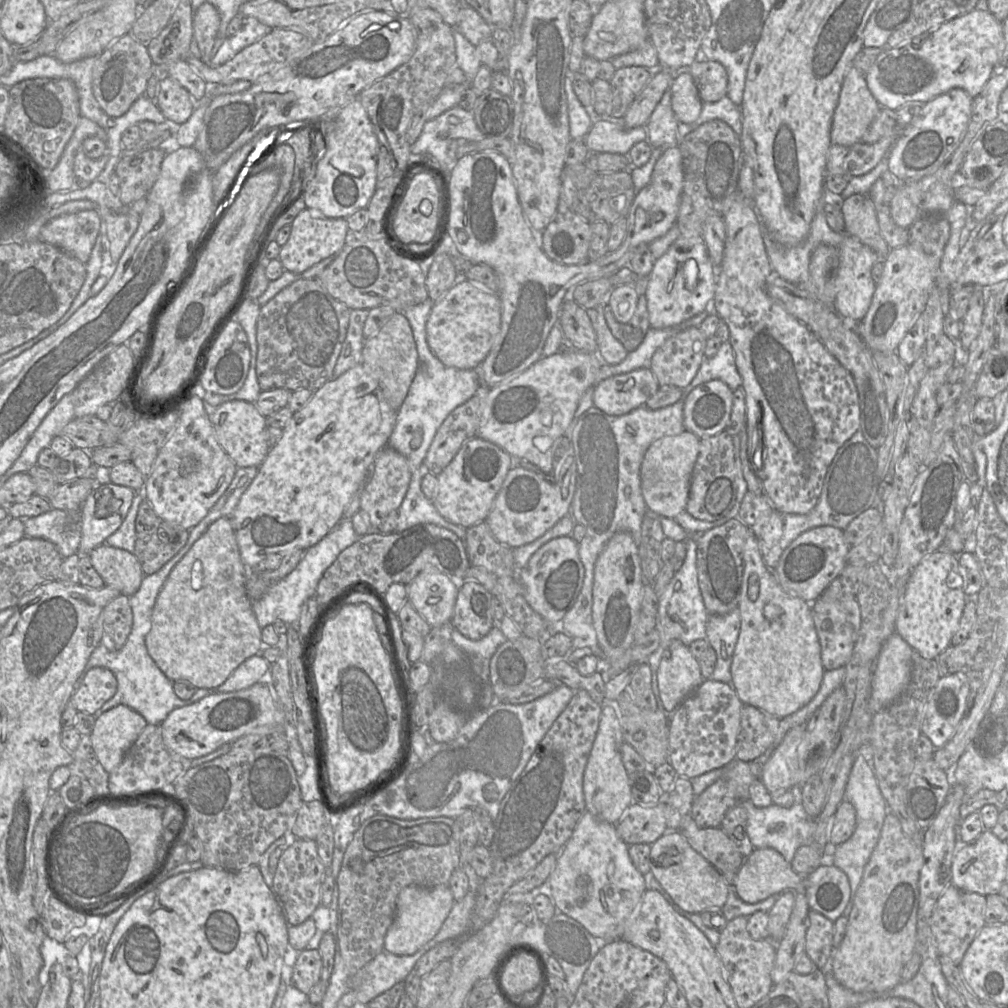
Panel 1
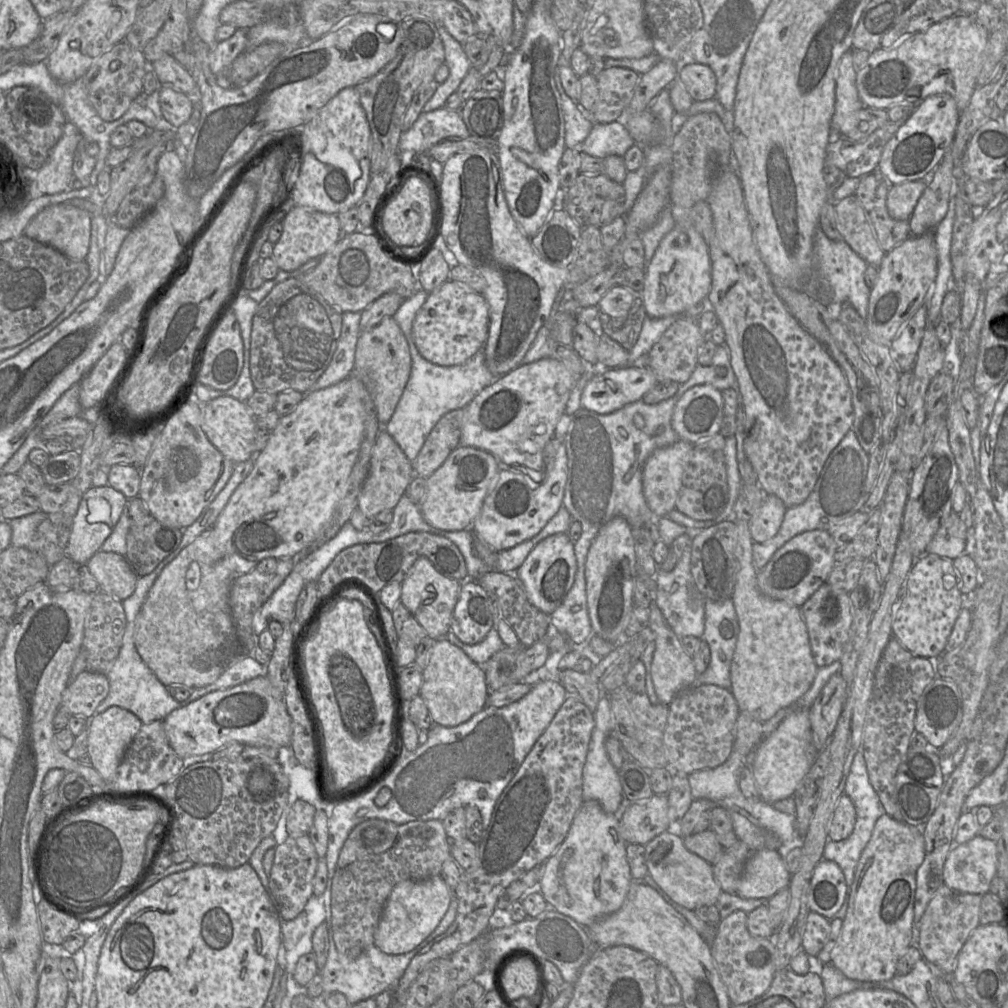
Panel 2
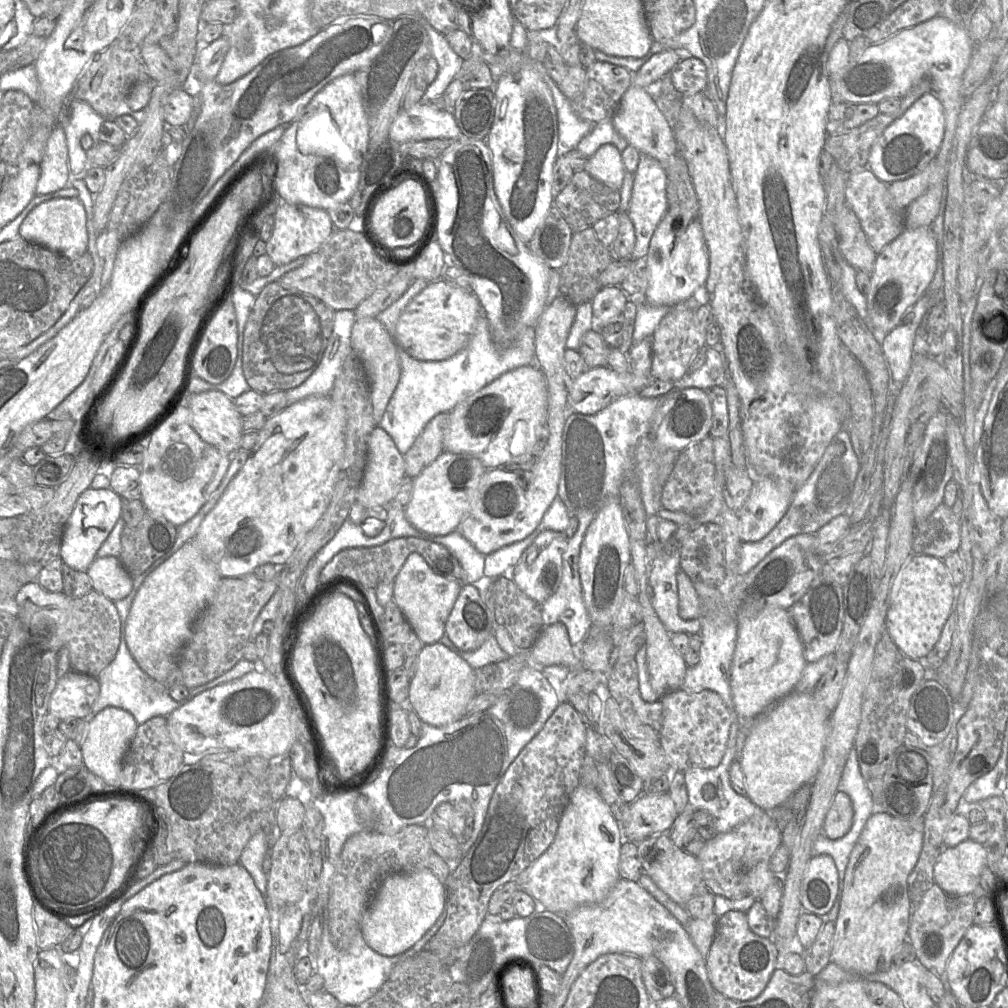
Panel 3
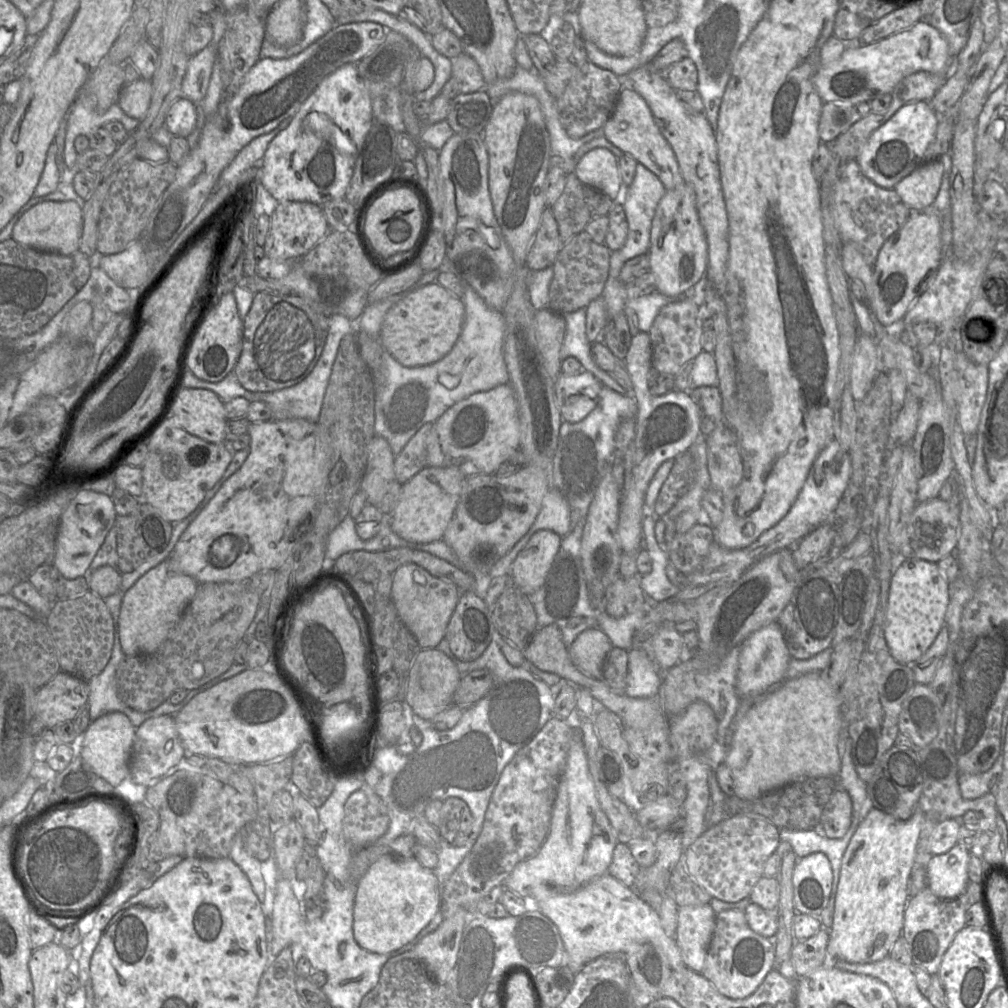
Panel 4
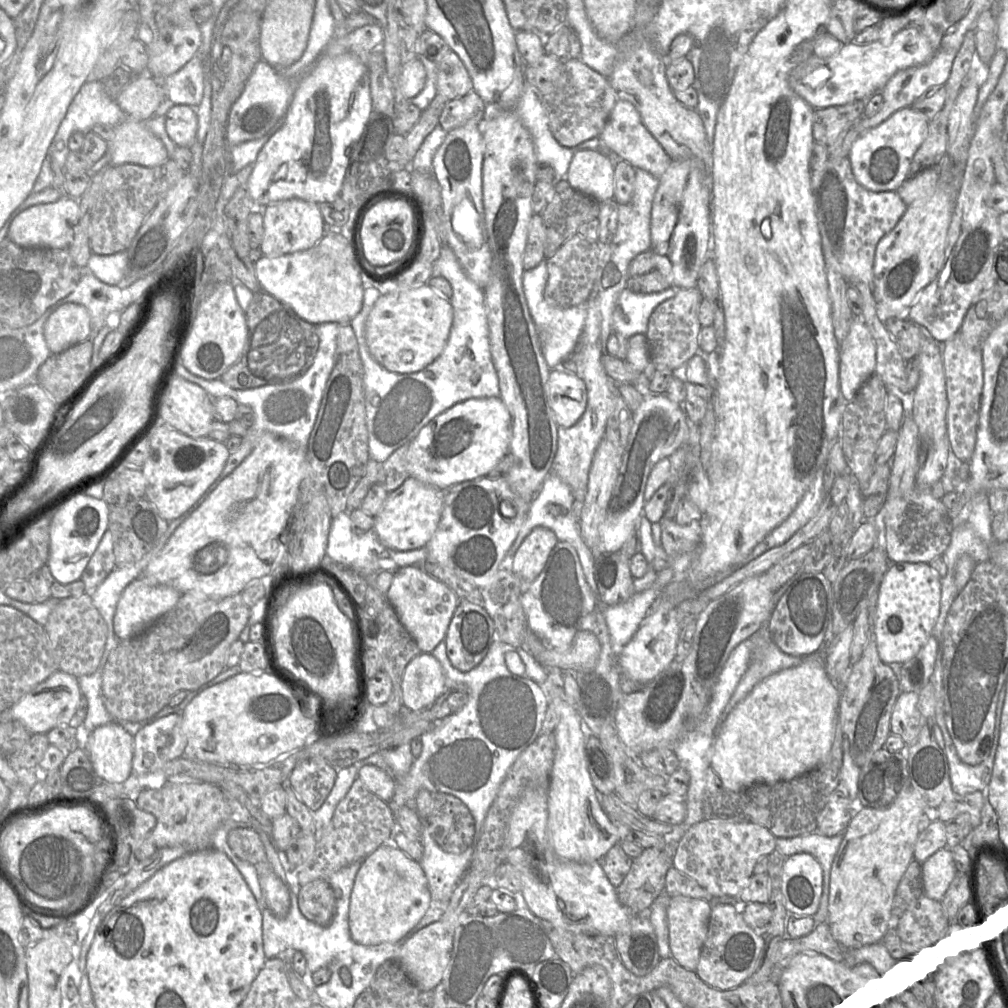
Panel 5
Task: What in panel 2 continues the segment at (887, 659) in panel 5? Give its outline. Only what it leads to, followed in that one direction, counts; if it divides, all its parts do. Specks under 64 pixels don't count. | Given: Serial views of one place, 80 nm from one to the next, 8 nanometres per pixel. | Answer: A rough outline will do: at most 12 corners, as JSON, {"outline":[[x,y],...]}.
{"outline":[[916,559],[892,635],[937,659],[963,608],[953,559]]}

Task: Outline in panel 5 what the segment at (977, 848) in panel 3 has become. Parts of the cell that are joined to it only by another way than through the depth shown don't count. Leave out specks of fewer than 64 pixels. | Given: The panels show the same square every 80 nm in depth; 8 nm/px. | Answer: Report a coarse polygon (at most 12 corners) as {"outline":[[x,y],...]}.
{"outline":[[950,847],[922,865],[923,893],[941,902],[957,869]]}

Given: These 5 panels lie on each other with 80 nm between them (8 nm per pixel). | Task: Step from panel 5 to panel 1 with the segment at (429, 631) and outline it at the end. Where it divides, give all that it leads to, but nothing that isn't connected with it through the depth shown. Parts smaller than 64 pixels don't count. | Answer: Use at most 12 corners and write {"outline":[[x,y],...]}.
{"outline":[[436,571],[407,586],[431,626],[452,619],[460,584]]}

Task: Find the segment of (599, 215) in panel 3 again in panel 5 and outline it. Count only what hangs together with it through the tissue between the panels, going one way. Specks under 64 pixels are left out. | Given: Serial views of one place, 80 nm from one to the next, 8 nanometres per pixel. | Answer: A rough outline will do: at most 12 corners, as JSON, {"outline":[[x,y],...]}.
{"outline":[[555,182],[542,212],[545,258],[596,219],[601,203]]}

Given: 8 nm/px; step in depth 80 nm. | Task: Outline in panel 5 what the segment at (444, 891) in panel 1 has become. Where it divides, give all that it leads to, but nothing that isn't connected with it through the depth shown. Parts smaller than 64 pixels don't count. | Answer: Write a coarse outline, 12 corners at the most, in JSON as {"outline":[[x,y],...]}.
{"outline":[[393,843],[362,860],[351,937],[399,942],[432,903],[421,865]]}

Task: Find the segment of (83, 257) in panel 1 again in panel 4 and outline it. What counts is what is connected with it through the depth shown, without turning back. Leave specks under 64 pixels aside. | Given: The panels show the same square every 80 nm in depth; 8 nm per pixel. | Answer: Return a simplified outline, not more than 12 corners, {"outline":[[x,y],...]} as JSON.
{"outline":[[44,201],[13,228],[12,239],[40,251],[79,250],[82,208]]}

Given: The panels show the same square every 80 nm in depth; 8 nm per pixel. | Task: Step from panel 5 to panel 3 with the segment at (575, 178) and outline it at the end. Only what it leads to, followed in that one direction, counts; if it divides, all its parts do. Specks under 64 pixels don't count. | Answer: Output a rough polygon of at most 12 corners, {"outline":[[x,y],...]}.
{"outline":[[605,144],[584,171],[620,191],[626,174],[621,153]]}

